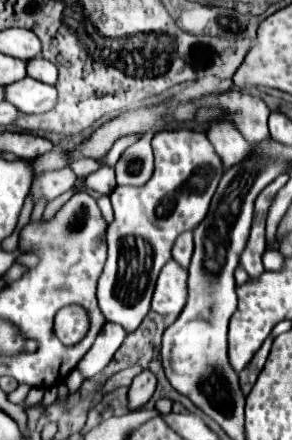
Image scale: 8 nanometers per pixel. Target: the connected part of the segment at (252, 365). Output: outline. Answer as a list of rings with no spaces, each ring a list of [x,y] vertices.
[[[268,337],[268,339],[262,343],[262,347],[254,353],[254,357],[250,359],[250,363],[238,373],[238,377],[240,377],[240,389],[242,389],[244,395],[248,395],[250,389],[254,387],[256,377],[258,377],[258,373],[262,371],[264,363],[266,363],[266,357],[268,357],[270,347],[272,347],[272,337]]]

